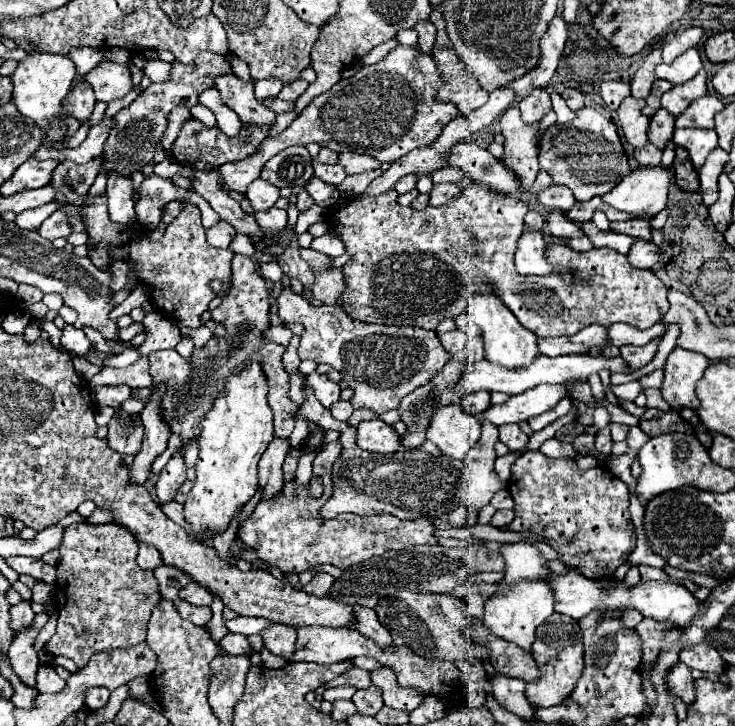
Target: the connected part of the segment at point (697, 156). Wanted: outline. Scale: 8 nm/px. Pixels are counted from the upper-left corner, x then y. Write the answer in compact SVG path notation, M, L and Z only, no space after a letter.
M675 129L673 143L685 147L689 151L691 163L699 169L709 151L717 147L717 133L713 129Z

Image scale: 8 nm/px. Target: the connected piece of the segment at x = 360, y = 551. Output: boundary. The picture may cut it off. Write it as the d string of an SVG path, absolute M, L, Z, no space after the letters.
M329 443L313 463L313 477L321 479L323 495L313 497L309 487L297 485L295 481L285 483L283 491L271 499L263 499L255 505L255 511L247 517L247 521L239 527L239 537L245 545L253 547L263 561L281 569L283 573L301 573L309 567L317 565L335 565L347 569L349 565L357 565L367 561L369 557L383 555L385 551L397 547L411 547L411 545L435 545L435 535L431 535L431 521L421 517L415 521L403 521L397 517L373 515L362 517L359 515L339 515L335 519L321 519L319 507L331 495L331 465L341 453L341 443Z

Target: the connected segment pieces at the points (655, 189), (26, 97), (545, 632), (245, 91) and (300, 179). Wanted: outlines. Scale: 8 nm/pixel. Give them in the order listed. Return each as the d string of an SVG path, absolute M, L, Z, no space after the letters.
M639 167L631 171L619 185L615 185L601 199L615 207L617 211L625 211L631 215L657 215L665 209L667 203L667 187L671 173L665 167Z
M29 53L27 59L19 63L19 67L13 73L13 99L19 111L33 119L43 131L51 129L51 123L59 117L63 99L69 93L71 79L75 75L75 65L65 55L53 55L53 53Z
M555 613L555 619L545 621L537 629L537 639L531 645L531 655L541 675L535 681L527 683L527 699L531 703L537 703L539 707L551 707L561 703L571 693L571 687L575 687L575 679L579 679L583 669L583 641L579 623L575 623L575 619L563 613Z
M221 75L215 87L221 93L223 103L239 115L245 127L263 127L277 121L277 113L255 99L251 81L243 81L235 75Z
M303 145L287 147L273 159L269 159L261 171L261 179L283 187L297 187L305 185L313 175L311 155Z

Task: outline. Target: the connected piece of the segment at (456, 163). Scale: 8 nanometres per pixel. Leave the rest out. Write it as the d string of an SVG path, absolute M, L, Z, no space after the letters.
M455 143L447 151L447 165L465 171L475 183L485 185L491 191L519 197L521 179L501 159L493 157L477 143Z

